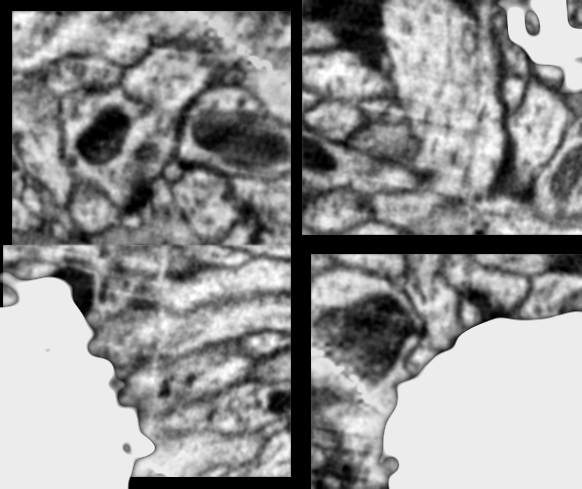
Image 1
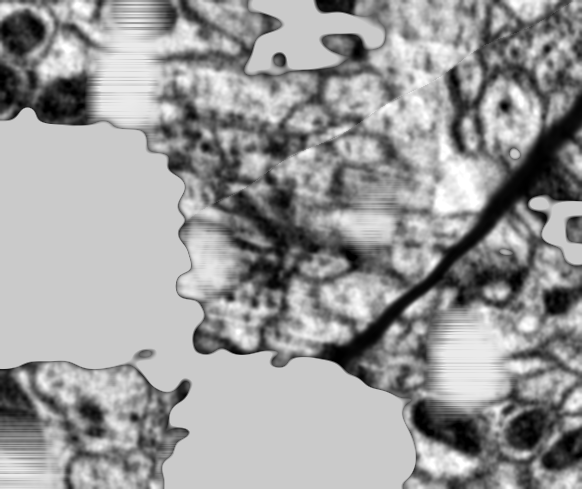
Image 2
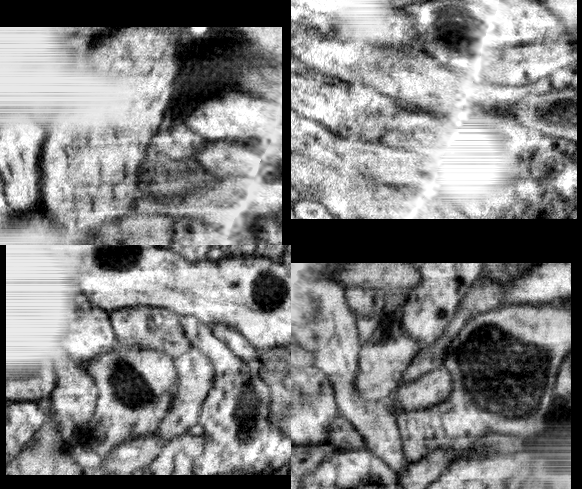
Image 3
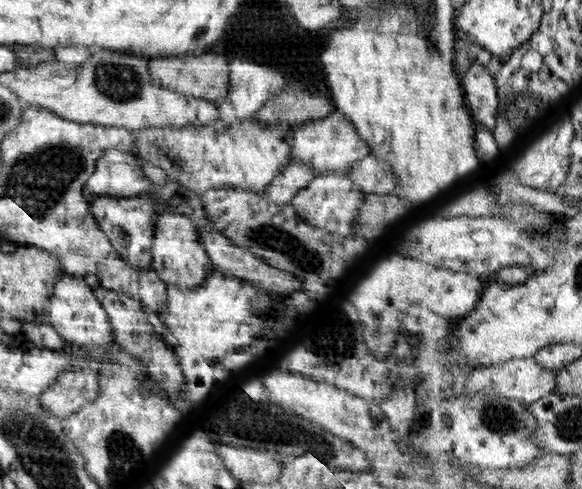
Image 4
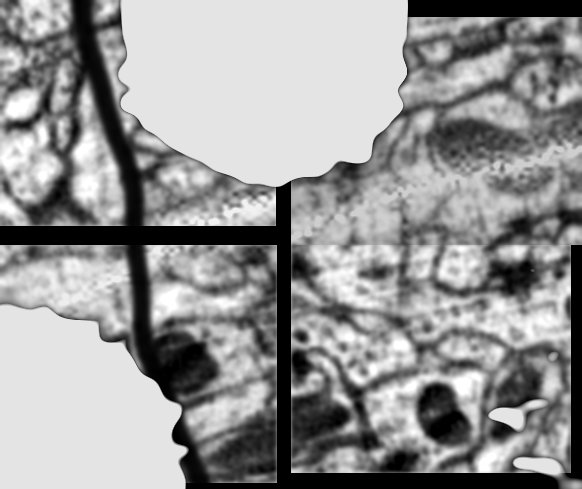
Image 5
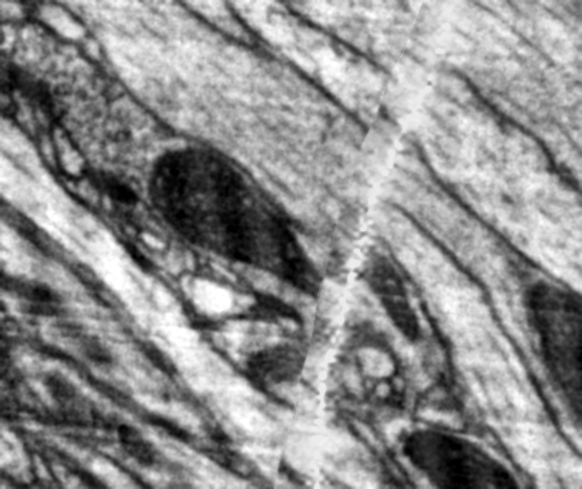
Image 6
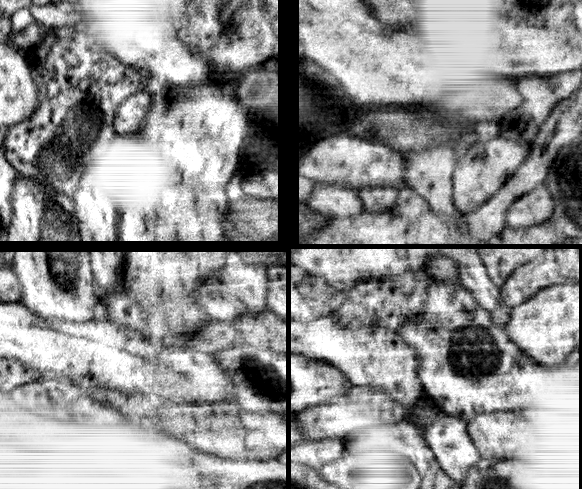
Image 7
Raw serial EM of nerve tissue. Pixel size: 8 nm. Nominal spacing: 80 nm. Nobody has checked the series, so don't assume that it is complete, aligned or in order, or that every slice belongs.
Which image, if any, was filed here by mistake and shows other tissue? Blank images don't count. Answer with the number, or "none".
6

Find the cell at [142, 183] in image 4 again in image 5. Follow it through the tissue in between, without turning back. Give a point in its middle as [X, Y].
[414, 158]

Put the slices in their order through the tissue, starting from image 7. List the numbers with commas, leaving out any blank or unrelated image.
7, 3, 1, 5, 4, 2

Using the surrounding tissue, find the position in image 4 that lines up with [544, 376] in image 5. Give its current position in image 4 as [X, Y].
[10, 435]

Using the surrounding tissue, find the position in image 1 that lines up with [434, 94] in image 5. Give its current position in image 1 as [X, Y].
[420, 273]

